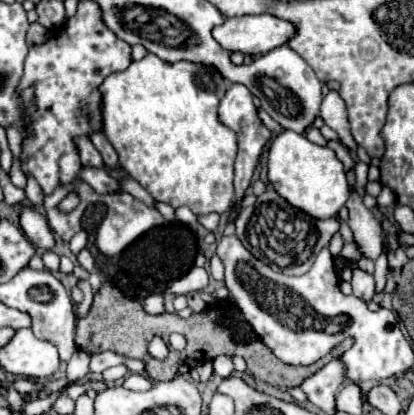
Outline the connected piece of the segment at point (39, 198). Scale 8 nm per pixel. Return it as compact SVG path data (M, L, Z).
M27 177L26 198L28 198L28 204L32 204L34 208L40 208L44 204L44 192L32 177Z

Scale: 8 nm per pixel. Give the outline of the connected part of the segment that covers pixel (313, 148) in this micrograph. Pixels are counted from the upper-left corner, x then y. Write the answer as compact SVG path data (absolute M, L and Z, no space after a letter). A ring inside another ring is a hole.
M288 130L272 140L268 152L268 180L284 200L320 220L336 216L350 196L344 164L340 164L336 152L310 142L304 134Z

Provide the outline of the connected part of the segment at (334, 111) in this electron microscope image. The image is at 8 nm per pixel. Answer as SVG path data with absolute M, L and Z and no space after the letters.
M330 90L330 92L326 94L326 98L322 100L322 106L320 106L320 116L322 116L322 120L324 120L332 130L338 132L340 142L346 144L352 152L356 152L358 144L356 144L354 136L350 134L350 124L348 124L344 100L340 98L338 92Z

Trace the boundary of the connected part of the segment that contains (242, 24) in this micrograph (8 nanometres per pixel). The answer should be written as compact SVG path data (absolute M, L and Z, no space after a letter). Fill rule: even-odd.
M252 14L226 18L222 26L212 30L212 36L230 52L266 54L276 46L286 44L296 36L296 26L288 20L280 20L272 14Z

